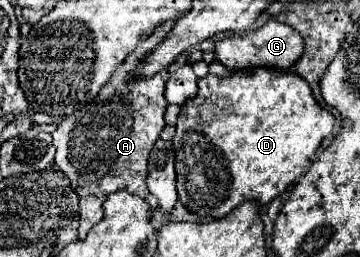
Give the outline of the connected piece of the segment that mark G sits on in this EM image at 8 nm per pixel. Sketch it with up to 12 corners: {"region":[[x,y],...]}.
{"region":[[279,21],[215,43],[229,71],[289,71],[299,31]]}

